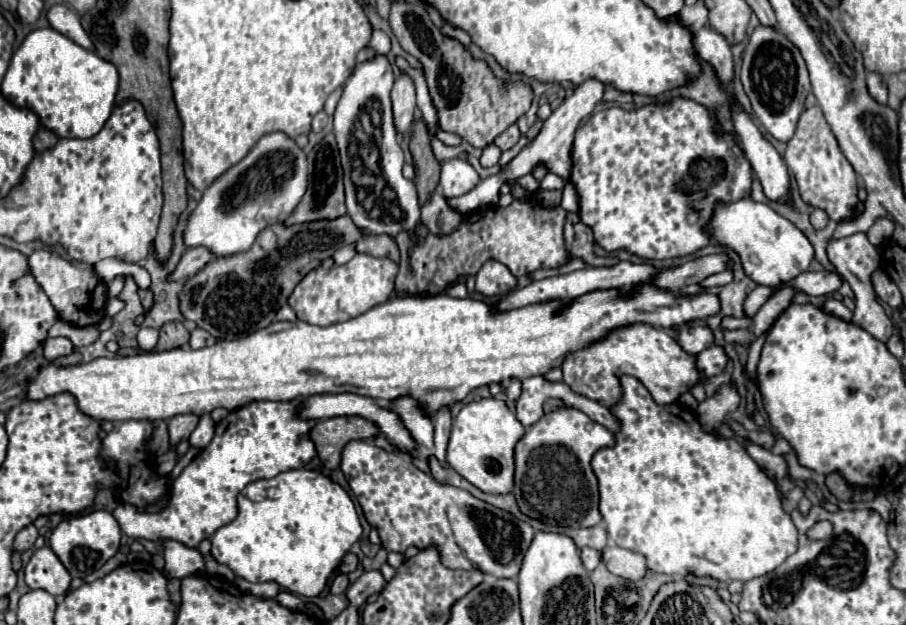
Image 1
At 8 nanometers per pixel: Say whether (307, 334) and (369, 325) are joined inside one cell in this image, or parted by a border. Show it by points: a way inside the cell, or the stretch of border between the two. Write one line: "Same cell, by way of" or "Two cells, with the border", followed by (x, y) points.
Same cell, by way of (338, 337)

